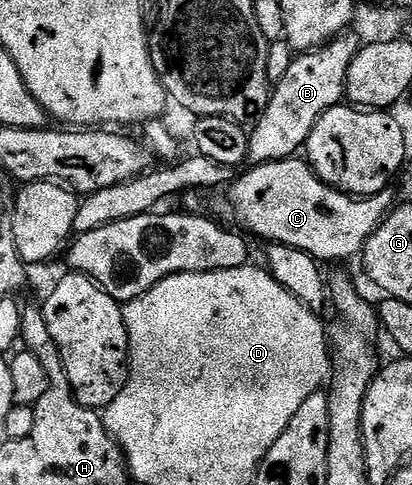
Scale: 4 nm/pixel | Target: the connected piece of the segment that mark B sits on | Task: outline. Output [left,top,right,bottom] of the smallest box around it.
[247,33,360,163]

